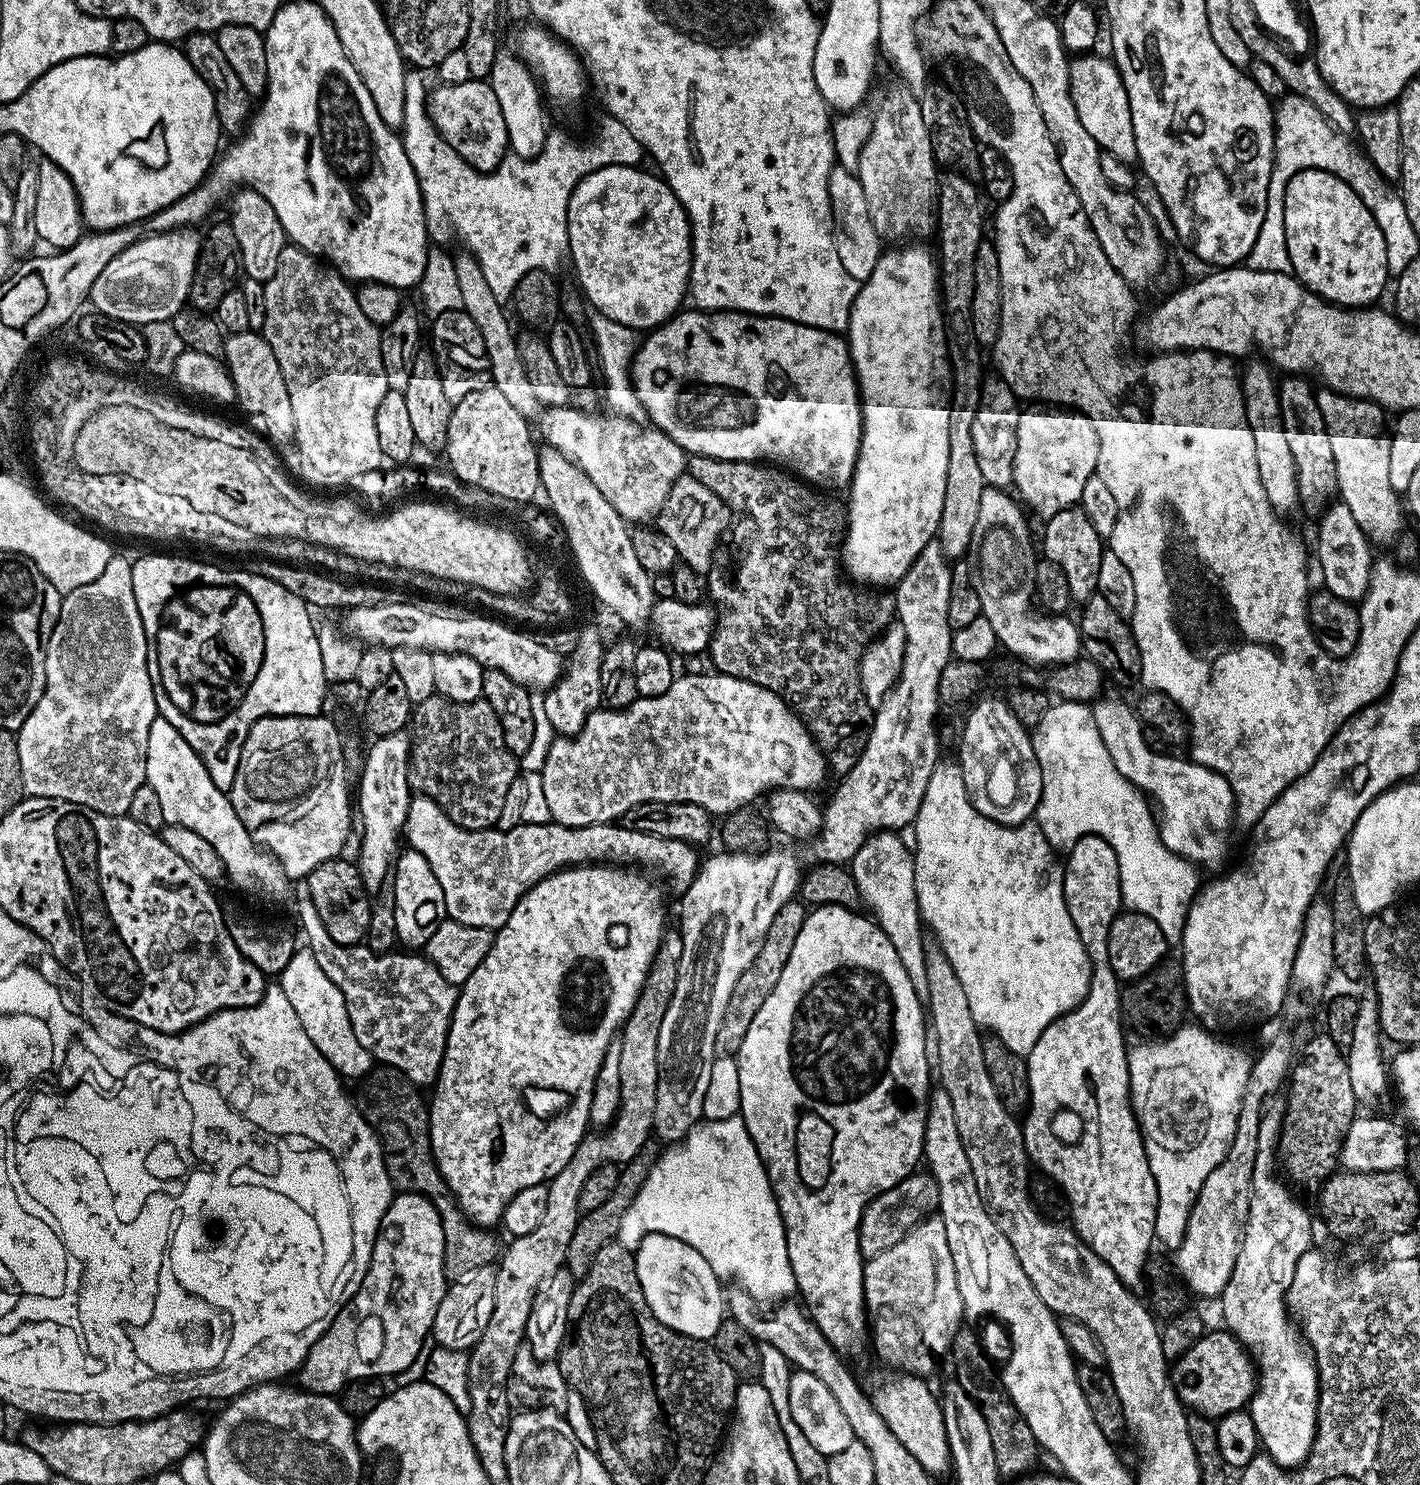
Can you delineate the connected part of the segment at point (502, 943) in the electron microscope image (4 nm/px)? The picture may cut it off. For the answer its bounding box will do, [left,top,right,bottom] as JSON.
[428,862,666,1230]

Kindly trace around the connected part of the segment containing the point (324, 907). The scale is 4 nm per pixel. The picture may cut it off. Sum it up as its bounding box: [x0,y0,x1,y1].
[306,858,372,944]

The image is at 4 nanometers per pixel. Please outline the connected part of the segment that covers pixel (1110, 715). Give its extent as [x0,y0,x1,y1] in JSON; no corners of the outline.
[1091,698,1236,868]

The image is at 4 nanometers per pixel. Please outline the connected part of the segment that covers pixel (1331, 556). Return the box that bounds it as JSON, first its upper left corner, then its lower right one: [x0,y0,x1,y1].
[1316,502,1374,602]

